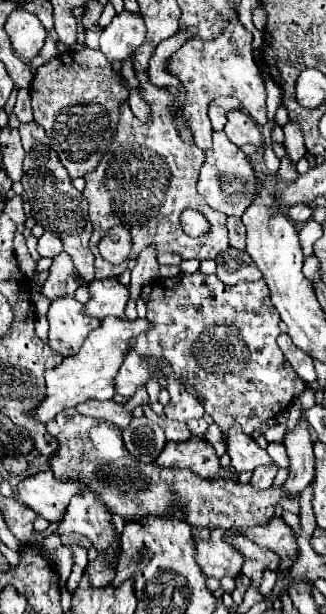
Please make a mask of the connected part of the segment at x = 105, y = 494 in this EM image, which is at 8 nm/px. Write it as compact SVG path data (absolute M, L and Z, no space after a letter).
M76 408L62 410L46 424L46 428L60 442L58 454L50 458L50 468L56 472L56 478L74 478L86 484L92 492L100 494L108 512L120 514L122 518L142 518L144 514L156 514L156 510L168 510L168 502L174 492L184 508L184 518L188 518L192 526L232 530L268 522L280 500L288 498L284 486L256 490L252 484L240 484L234 480L200 478L188 468L164 468L156 462L144 464L126 450L118 426L86 418L78 414Z

